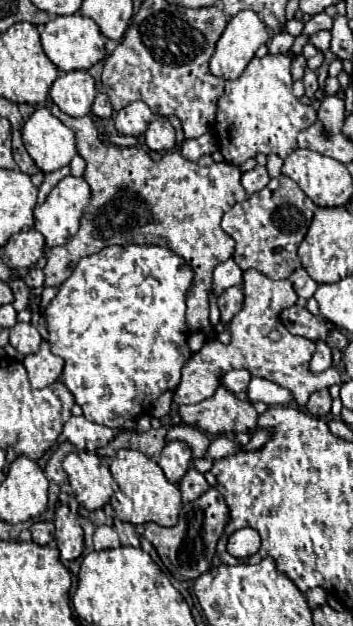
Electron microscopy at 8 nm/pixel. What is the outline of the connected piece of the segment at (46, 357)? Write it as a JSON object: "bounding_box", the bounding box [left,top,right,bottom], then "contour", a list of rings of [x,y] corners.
{"bounding_box":[23,341,63,389],"contour":[[[41,341],[41,347],[37,353],[25,355],[23,365],[29,373],[29,383],[33,389],[43,389],[55,383],[63,371],[63,359],[49,351],[47,341]]]}

